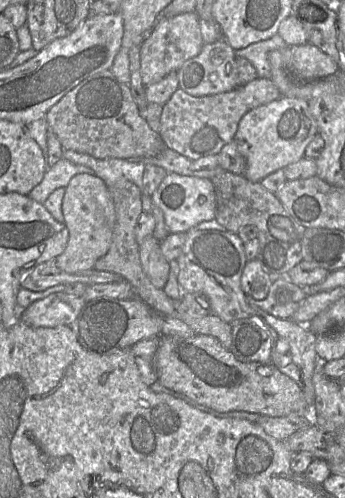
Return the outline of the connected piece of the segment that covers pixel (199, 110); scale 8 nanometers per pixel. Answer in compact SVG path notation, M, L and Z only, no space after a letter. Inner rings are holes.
M257 78L236 89L195 97L178 88L163 105L159 135L165 146L194 161L218 155L235 138L242 117L250 110L277 100L282 95L271 79Z

